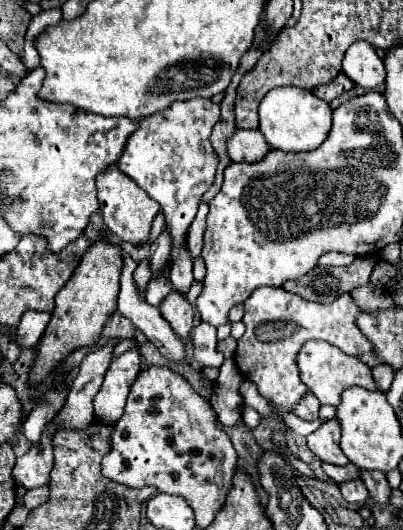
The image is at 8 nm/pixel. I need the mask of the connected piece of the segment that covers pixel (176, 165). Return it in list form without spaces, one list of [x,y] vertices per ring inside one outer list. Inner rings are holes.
[[[211,99],[177,101],[163,113],[143,117],[139,121],[139,129],[135,129],[131,137],[127,137],[123,157],[119,157],[117,161],[117,167],[127,173],[143,191],[147,191],[149,197],[155,199],[163,209],[167,229],[173,237],[171,257],[175,261],[171,265],[171,283],[173,289],[183,295],[193,283],[193,261],[187,257],[185,233],[197,213],[205,191],[213,185],[215,179],[219,159],[209,143],[209,135],[219,119],[221,107]]]

